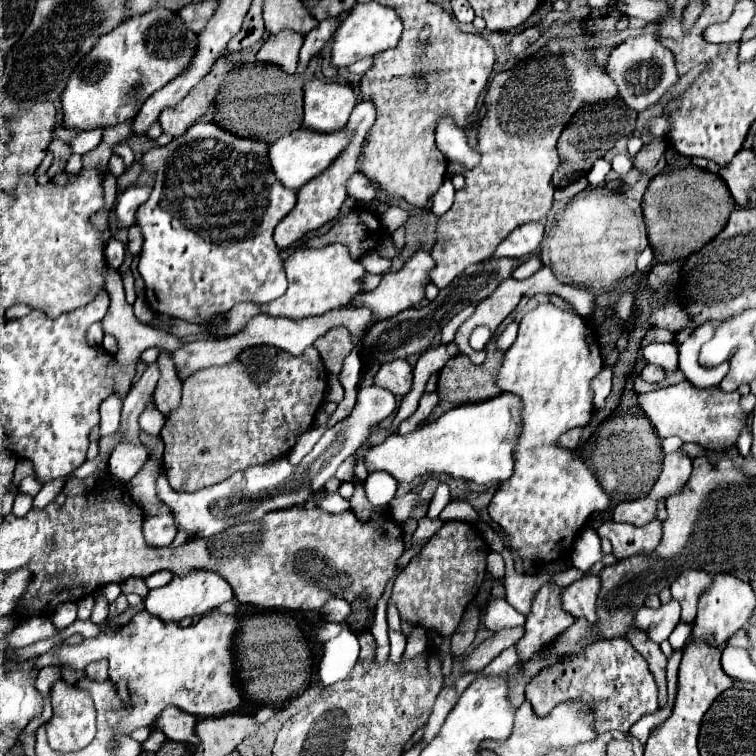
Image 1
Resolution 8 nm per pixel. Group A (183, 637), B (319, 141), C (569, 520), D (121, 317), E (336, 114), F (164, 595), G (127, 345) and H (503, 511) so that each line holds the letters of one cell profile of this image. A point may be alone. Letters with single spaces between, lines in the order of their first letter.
A
B
C H
D G
E
F

